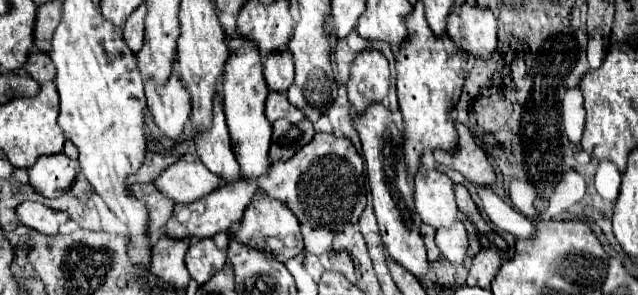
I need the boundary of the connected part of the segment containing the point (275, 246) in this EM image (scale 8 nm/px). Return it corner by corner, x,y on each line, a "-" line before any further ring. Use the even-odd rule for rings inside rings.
258,194
252,204
246,208
244,218
240,228
232,234
232,238
236,242
242,242
246,246
252,246
254,250
264,252
268,258
276,260
276,262
286,262
290,258
296,258
304,252
304,242
302,242
302,232
300,232
300,222
296,220
296,216
282,204
276,200
268,200
264,194

